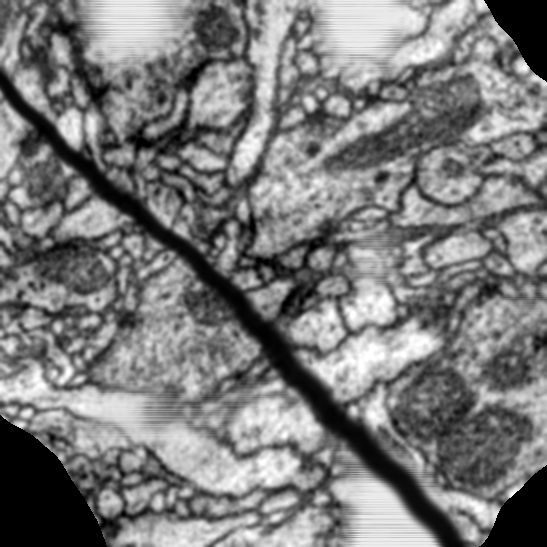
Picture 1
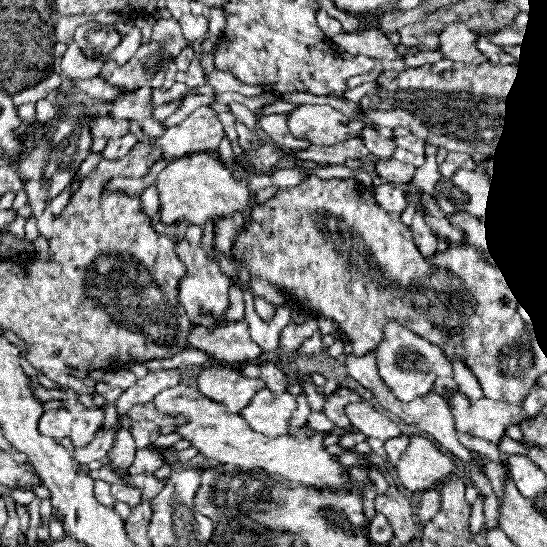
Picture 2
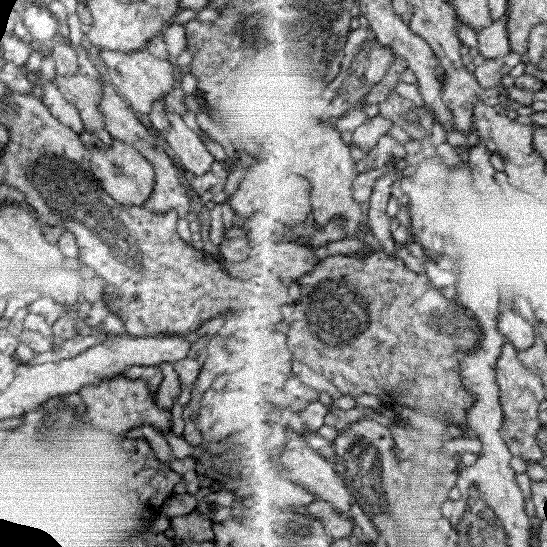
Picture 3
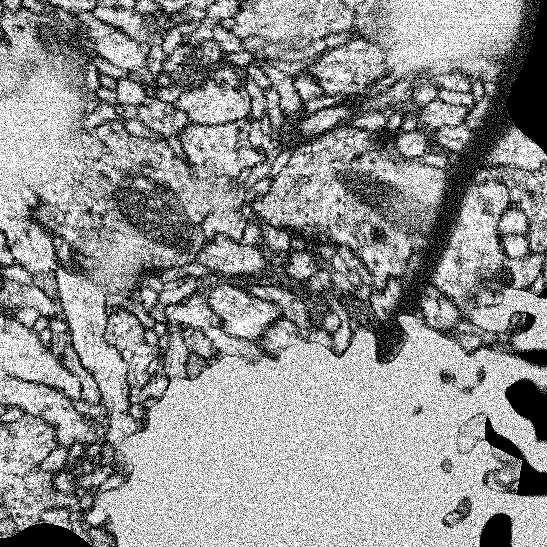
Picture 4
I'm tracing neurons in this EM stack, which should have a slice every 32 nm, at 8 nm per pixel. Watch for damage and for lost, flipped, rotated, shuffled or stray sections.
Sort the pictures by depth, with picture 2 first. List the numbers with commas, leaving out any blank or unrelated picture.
2, 4, 1, 3

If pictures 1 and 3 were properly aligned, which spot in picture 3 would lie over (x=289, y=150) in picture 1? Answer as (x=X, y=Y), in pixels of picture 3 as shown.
(x=141, y=315)

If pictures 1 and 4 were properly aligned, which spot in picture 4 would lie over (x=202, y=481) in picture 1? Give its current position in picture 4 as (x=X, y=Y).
(x=77, y=330)

